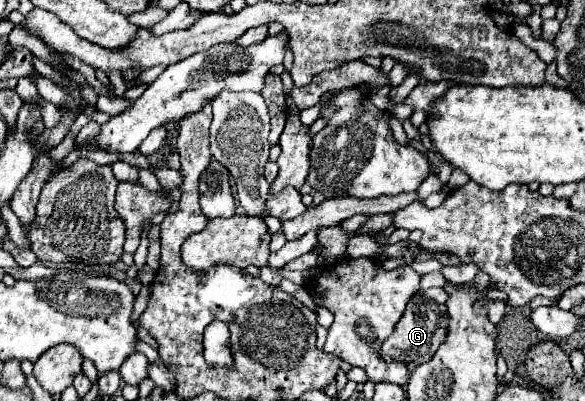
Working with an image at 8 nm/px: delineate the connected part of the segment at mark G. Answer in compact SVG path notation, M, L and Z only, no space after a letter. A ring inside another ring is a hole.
M426 289L412 295L410 303L402 319L396 323L396 331L382 343L382 359L384 361L406 361L412 365L426 363L436 349L442 345L444 335L448 335L448 309L446 309L448 293L444 289Z

